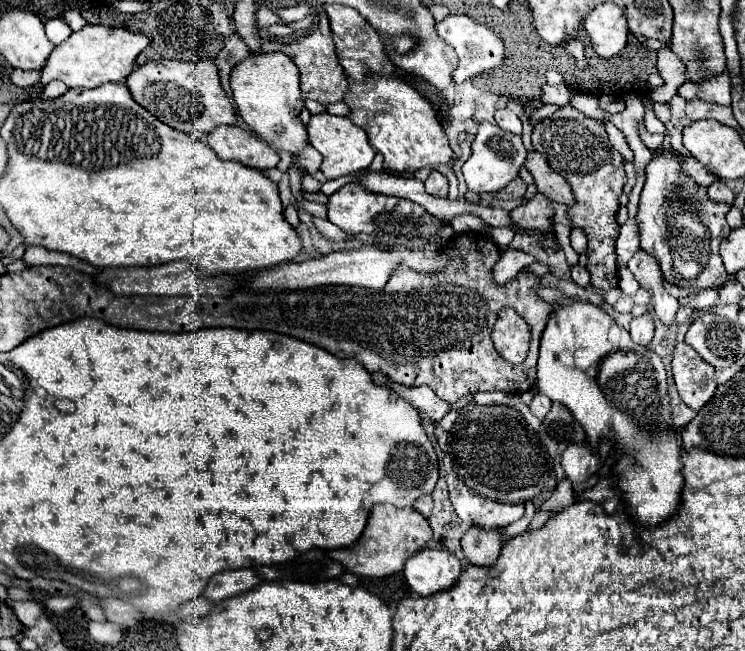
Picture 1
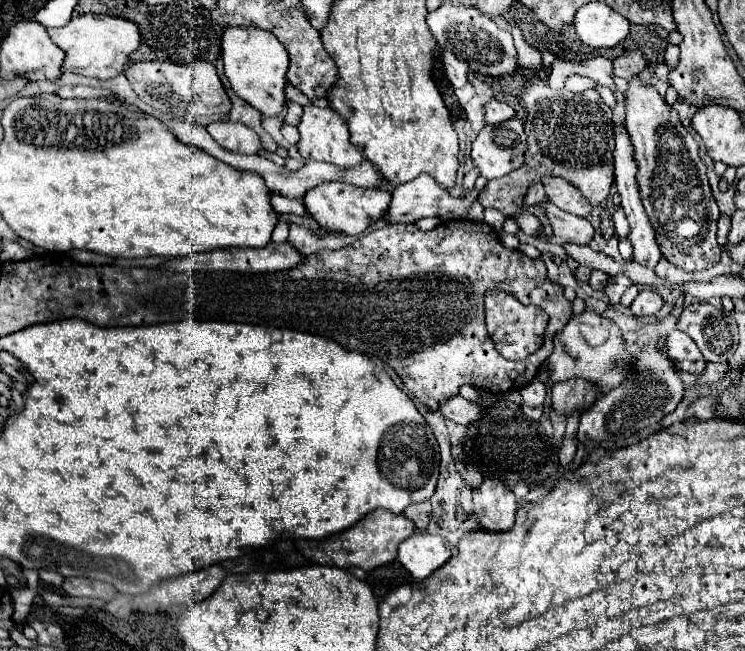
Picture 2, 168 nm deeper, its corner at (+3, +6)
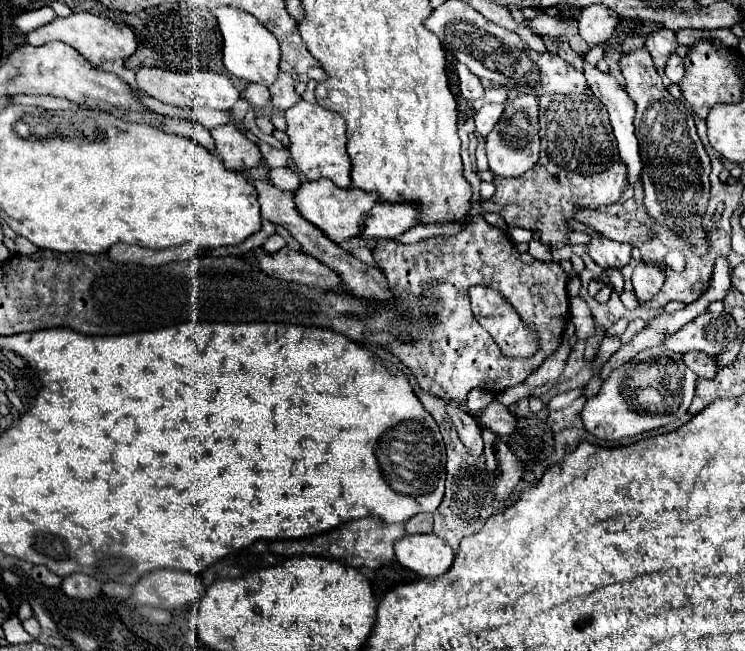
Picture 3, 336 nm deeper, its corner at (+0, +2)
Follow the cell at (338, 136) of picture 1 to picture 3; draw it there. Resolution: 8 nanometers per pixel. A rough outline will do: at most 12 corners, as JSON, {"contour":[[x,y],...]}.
{"contour":[[300,98],[284,112],[306,180],[350,188],[340,114]]}

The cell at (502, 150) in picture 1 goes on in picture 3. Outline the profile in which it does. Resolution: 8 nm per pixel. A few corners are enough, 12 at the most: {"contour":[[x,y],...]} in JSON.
{"contour":[[518,94],[486,136],[496,176],[538,162],[538,98]]}

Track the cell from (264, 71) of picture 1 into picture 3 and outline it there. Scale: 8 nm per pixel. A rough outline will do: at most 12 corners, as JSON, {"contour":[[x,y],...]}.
{"contour":[[214,8],[224,66],[272,86],[280,44],[252,14]]}

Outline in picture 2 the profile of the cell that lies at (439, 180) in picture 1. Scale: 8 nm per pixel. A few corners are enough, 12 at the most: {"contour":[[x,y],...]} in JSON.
{"contour":[[429,174],[397,186],[387,218],[413,224],[419,218],[467,217],[471,202],[453,198]]}

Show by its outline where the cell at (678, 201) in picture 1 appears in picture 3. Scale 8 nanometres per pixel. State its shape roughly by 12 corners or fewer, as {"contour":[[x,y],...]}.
{"contour":[[646,46],[620,58],[644,206],[706,254],[710,158]]}

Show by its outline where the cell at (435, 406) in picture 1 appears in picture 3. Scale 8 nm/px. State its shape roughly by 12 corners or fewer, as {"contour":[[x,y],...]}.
{"contour":[[496,400],[476,420],[500,436],[518,430],[516,416]]}

